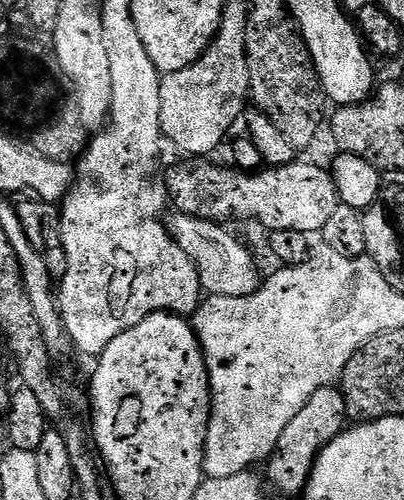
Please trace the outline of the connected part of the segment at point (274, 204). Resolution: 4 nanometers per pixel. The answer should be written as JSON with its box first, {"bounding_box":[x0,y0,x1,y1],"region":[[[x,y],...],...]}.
{"bounding_box":[168,160,339,236],"region":[[[181,160],[181,161],[185,161],[185,162],[181,162],[178,164],[178,166],[173,166],[169,170],[169,194],[170,195],[168,194],[168,197],[171,199],[171,202],[172,202],[171,197],[173,197],[173,202],[175,205],[177,205],[176,209],[178,211],[180,211],[180,213],[190,214],[191,216],[195,216],[196,218],[208,218],[210,220],[225,220],[225,219],[221,219],[221,218],[254,218],[255,221],[262,222],[262,224],[265,225],[264,229],[266,231],[294,230],[295,232],[303,232],[306,236],[313,236],[313,234],[316,235],[318,232],[320,232],[324,228],[324,226],[327,224],[327,220],[331,220],[331,216],[334,215],[334,213],[335,213],[335,208],[337,207],[337,205],[339,205],[339,199],[337,197],[337,179],[333,177],[332,173],[330,173],[330,171],[328,169],[326,169],[326,167],[324,170],[323,167],[312,166],[312,164],[309,162],[301,162],[301,160],[294,160],[291,164],[287,164],[286,166],[275,166],[272,168],[261,168],[261,169],[257,170],[256,172],[246,172],[246,171],[238,169],[238,168],[230,168],[231,170],[228,170],[228,168],[225,166],[216,166],[215,163],[209,162],[209,161],[213,161],[213,160],[197,160],[197,161]]]}

